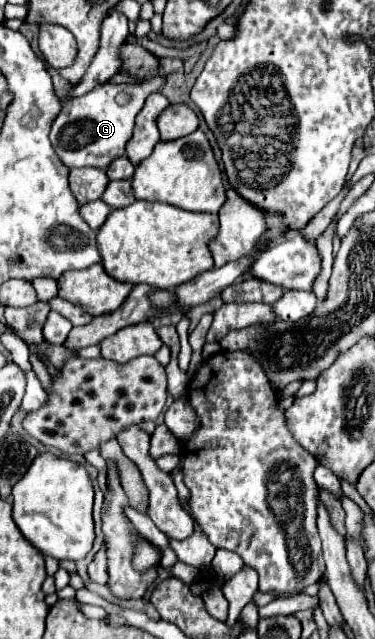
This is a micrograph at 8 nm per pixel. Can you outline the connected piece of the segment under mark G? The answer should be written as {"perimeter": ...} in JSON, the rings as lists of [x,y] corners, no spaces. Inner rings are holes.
{"perimeter":[[[153,79],[143,85],[123,83],[123,85],[97,85],[97,89],[85,93],[85,97],[75,97],[63,103],[61,113],[51,127],[51,145],[65,167],[97,167],[107,169],[107,165],[125,153],[125,143],[131,137],[135,115],[141,111],[149,93],[161,89],[163,79]]]}

